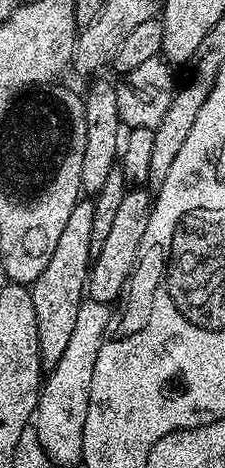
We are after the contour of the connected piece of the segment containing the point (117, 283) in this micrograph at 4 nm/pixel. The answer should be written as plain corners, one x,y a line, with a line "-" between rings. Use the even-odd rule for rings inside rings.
128,189
125,197
121,197
121,205
101,249
94,252
91,260
91,272
87,274
86,294
93,301
114,304
114,299
124,294
125,288
131,282
131,275
139,260
141,240
145,237
145,228
149,226
149,217
153,206
153,195
147,189

